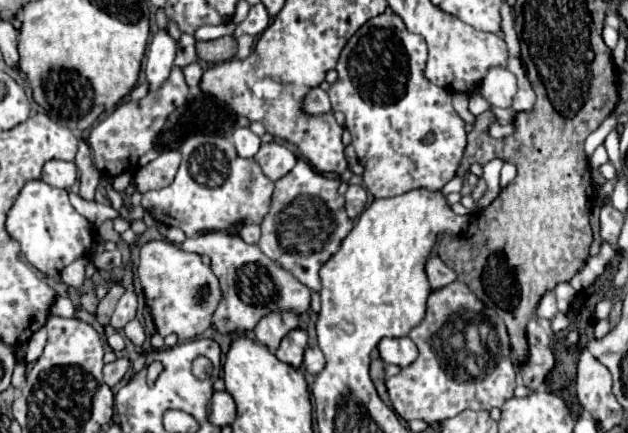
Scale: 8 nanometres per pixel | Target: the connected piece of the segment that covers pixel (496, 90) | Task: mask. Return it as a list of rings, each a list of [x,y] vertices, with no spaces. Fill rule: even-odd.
[[[494,67],[486,73],[486,79],[482,81],[480,95],[492,105],[492,107],[510,107],[512,99],[516,95],[516,77],[508,69]]]

